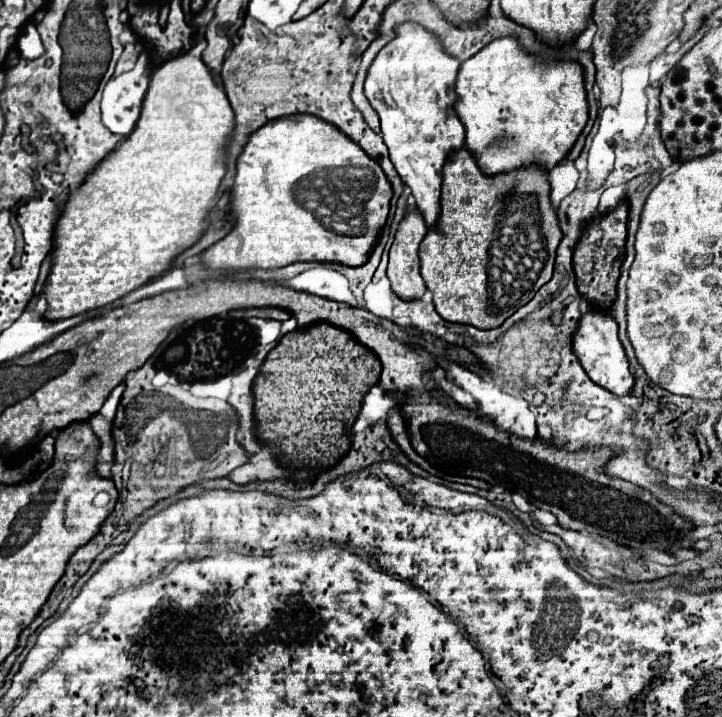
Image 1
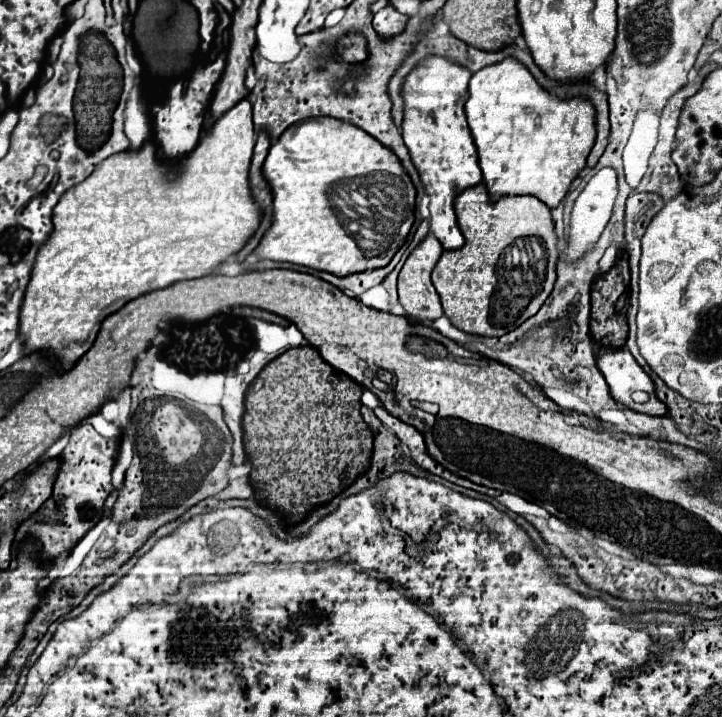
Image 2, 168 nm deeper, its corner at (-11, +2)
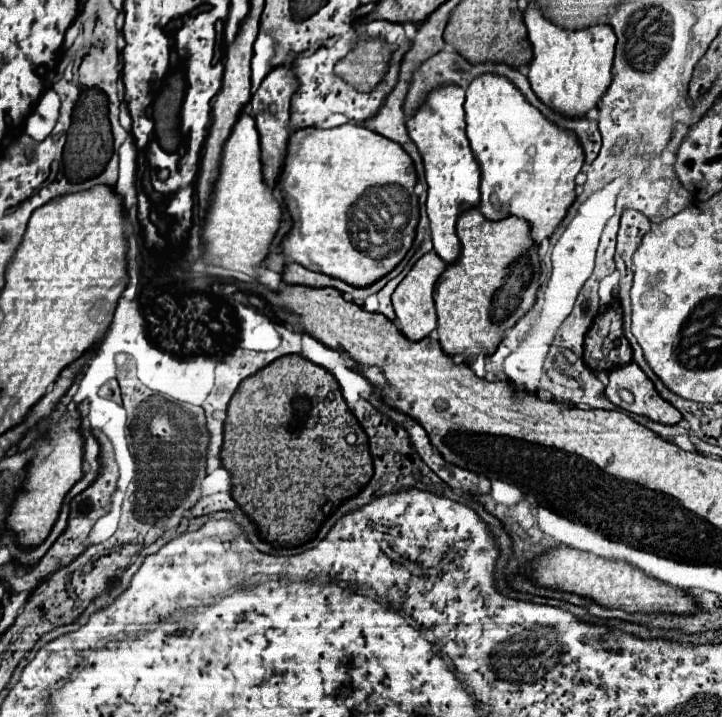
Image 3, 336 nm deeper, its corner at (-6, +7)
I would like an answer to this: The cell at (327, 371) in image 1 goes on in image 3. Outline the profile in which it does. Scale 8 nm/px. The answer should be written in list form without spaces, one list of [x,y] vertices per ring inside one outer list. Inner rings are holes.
[[[286,355],[240,383],[228,403],[220,459],[232,475],[230,495],[258,527],[260,537],[274,547],[298,547],[312,541],[328,515],[342,501],[356,497],[374,473],[366,433],[348,409],[336,379],[300,355]],[[348,433],[356,433],[358,441],[354,445],[346,443]]]

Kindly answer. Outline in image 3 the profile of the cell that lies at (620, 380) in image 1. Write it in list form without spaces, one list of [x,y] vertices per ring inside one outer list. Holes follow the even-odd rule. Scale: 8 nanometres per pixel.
[[[630,363],[630,367],[622,367],[622,371],[614,371],[614,375],[610,375],[606,397],[620,409],[628,413],[644,415],[650,421],[662,425],[676,425],[682,421],[682,413],[656,393],[652,381],[644,375],[644,371],[636,363]],[[620,389],[630,391],[634,395],[634,403],[622,401]]]

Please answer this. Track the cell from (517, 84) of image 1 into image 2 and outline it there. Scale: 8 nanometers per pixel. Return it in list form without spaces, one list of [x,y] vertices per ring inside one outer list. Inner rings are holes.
[[[513,56],[473,72],[465,114],[493,200],[505,194],[531,194],[555,208],[595,144],[595,106],[581,96],[559,98],[547,92]]]

